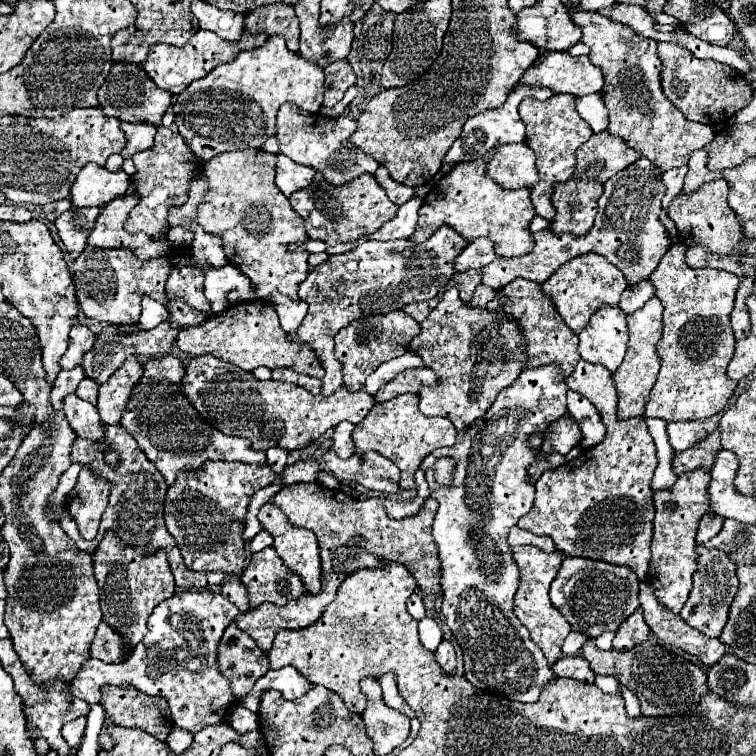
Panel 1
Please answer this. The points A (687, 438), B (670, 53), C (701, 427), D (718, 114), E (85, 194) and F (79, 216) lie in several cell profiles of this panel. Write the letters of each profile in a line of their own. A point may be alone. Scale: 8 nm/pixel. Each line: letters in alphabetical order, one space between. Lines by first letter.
A C
B D
E
F

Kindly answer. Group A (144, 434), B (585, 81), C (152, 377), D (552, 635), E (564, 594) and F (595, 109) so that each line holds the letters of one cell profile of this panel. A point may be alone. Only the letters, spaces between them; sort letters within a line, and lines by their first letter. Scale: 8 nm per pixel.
A C
B
D
E
F

